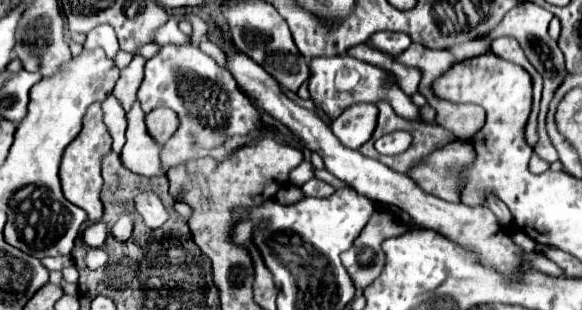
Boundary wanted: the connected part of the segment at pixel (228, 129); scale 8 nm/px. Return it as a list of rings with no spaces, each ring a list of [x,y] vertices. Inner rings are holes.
[[[188,43],[164,45],[158,55],[146,61],[138,99],[146,113],[156,107],[168,107],[180,117],[178,131],[164,145],[164,171],[198,157],[224,159],[228,151],[236,151],[240,145],[246,145],[246,139],[256,137],[260,131],[258,111],[240,91],[234,77],[226,69],[218,67],[212,57]]]

